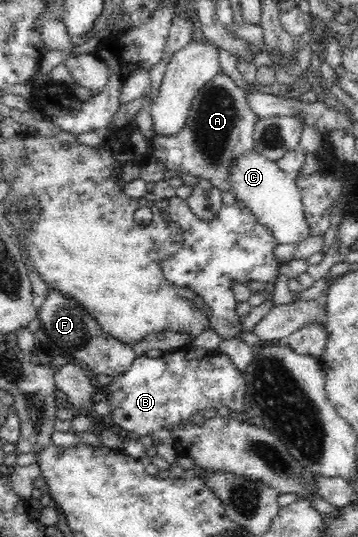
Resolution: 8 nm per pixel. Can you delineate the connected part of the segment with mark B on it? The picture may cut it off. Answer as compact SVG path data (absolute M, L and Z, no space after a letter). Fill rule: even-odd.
M188 345L173 353L165 353L160 357L151 358L146 355L137 356L134 362L121 375L116 375L113 380L104 385L104 392L107 394L107 401L111 406L111 417L109 425L120 430L127 436L140 437L150 435L157 429L167 427L179 427L179 423L189 423L195 413L204 413L207 409L224 405L231 411L238 413L245 412L245 401L247 401L247 382L245 373L237 369L227 355L219 351L207 351L197 349Z

